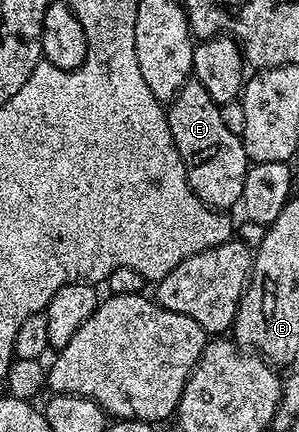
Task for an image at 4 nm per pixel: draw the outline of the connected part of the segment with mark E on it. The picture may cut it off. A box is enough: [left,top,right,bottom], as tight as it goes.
[166,79,250,211]

